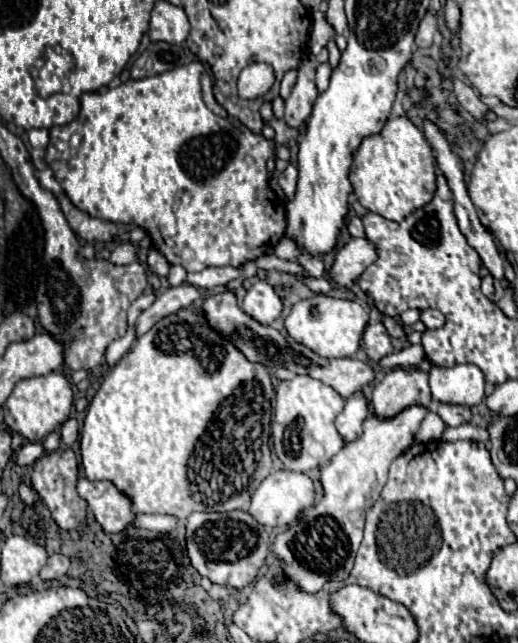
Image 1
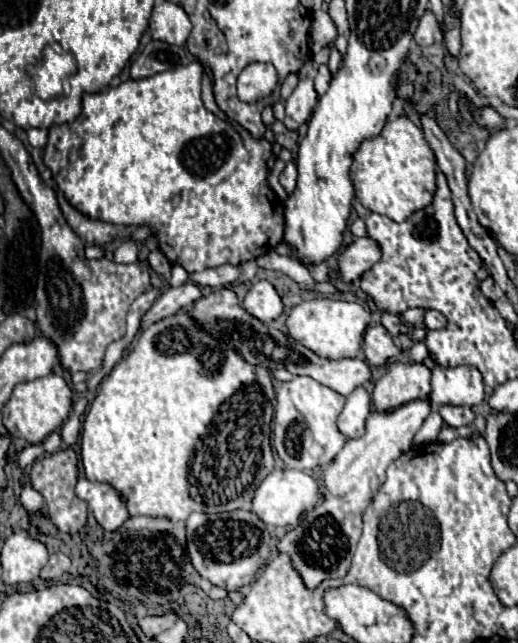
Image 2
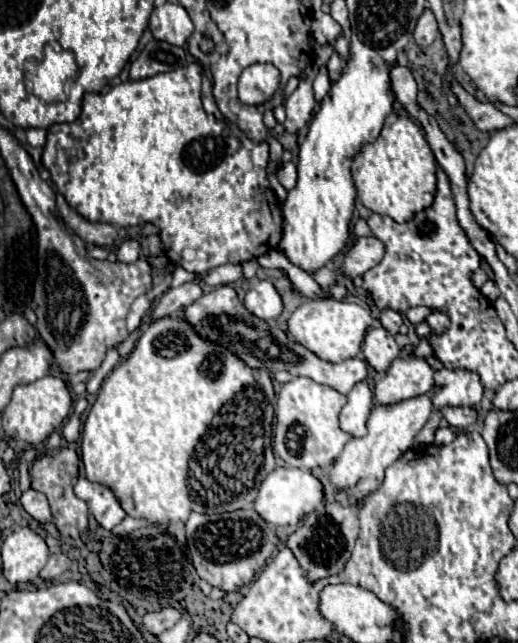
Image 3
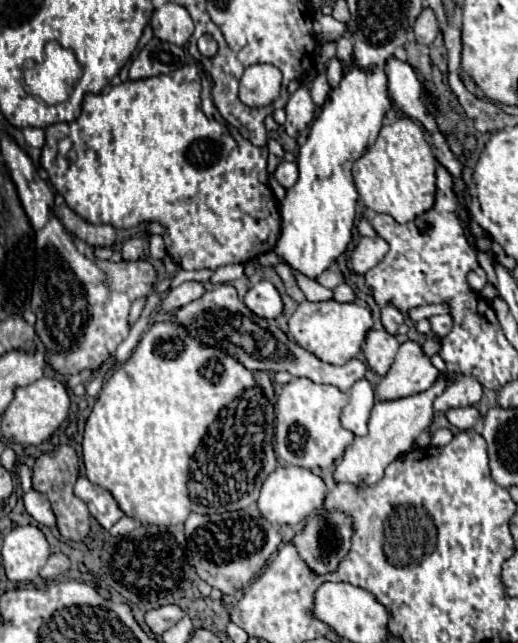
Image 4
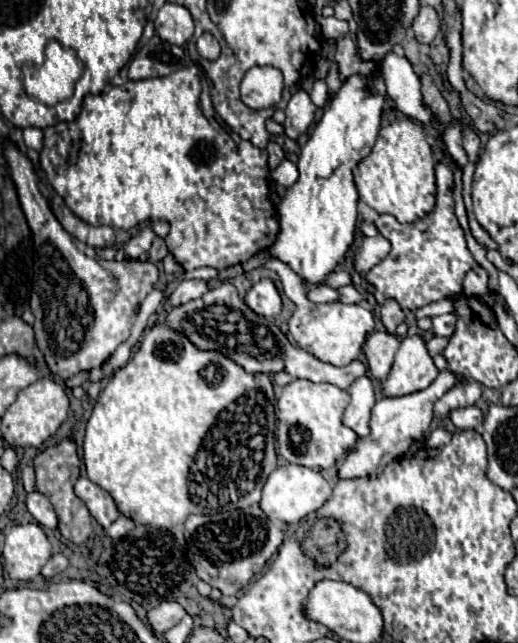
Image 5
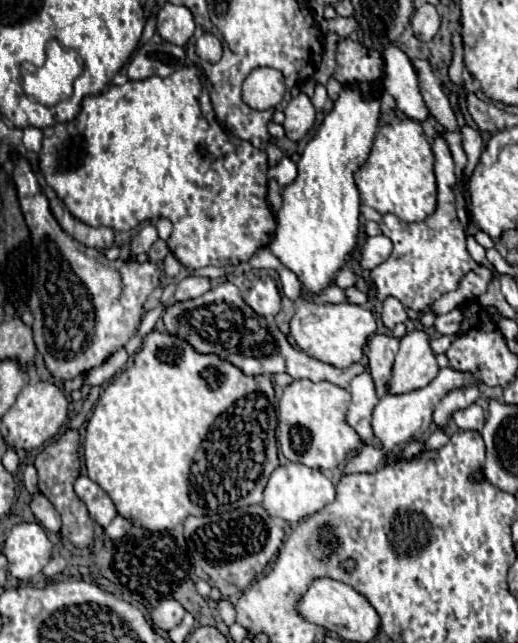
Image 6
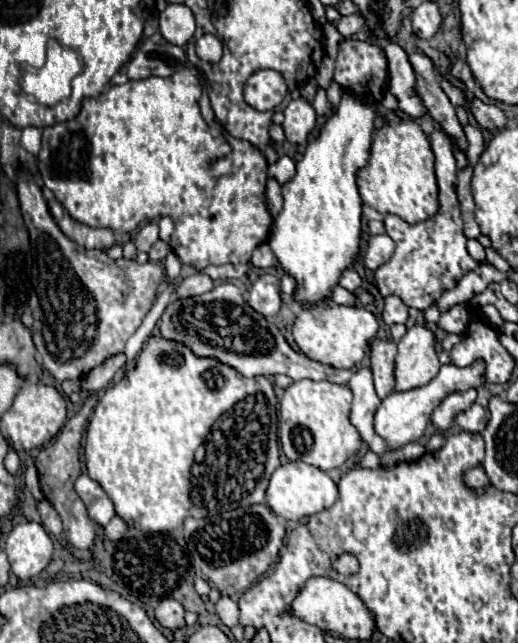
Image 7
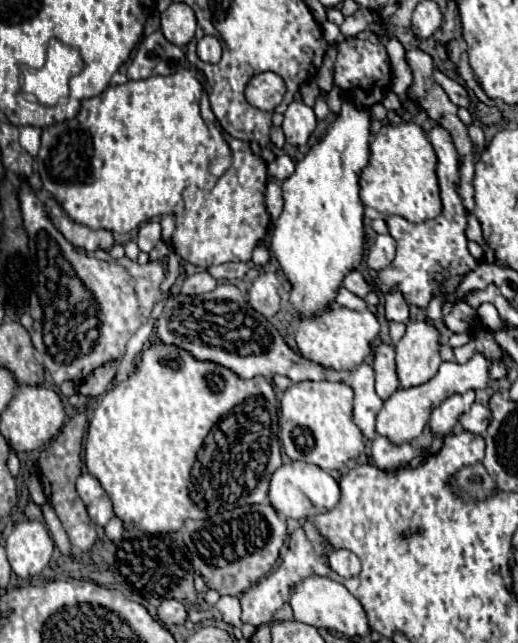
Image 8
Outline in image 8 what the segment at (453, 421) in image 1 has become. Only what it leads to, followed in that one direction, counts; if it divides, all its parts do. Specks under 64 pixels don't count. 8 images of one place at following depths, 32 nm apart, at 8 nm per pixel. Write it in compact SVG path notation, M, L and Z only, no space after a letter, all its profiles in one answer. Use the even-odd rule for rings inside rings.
M474 402L470 412L466 412L460 422L462 422L462 428L468 430L468 432L474 432L474 434L484 434L488 424L490 424L490 418L492 418L492 412L488 412L486 406Z

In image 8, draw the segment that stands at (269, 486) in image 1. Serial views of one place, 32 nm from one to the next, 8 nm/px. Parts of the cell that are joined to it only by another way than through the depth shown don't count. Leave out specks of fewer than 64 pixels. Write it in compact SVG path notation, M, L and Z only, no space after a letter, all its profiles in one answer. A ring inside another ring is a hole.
M294 460L294 462L282 464L274 472L274 476L270 480L268 496L270 496L272 506L278 512L282 512L288 518L300 520L300 518L310 518L310 516L316 516L320 512L332 510L340 500L340 486L326 470L322 470L314 464L308 464L308 462Z

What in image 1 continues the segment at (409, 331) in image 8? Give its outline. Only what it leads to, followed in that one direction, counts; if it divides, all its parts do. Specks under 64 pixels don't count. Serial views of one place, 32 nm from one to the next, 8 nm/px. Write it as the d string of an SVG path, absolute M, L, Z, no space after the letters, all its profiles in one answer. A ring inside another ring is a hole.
M394 366L372 392L374 414L382 418L390 418L410 404L430 406L430 400L428 372L420 368L408 370L404 366Z

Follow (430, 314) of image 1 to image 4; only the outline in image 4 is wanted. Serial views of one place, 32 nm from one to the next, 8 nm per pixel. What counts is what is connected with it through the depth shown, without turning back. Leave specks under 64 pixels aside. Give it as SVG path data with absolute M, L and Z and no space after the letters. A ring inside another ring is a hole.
M444 314L444 316L432 316L430 318L430 324L432 324L432 330L436 336L446 336L450 330L452 330L452 316L450 314Z

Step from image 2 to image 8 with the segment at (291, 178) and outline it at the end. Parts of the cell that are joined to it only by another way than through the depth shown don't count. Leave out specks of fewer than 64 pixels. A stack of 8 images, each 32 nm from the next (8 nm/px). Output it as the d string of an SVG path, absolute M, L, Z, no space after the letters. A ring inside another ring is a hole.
M278 154L272 162L268 162L268 174L276 180L286 180L294 172L294 162L286 154Z

